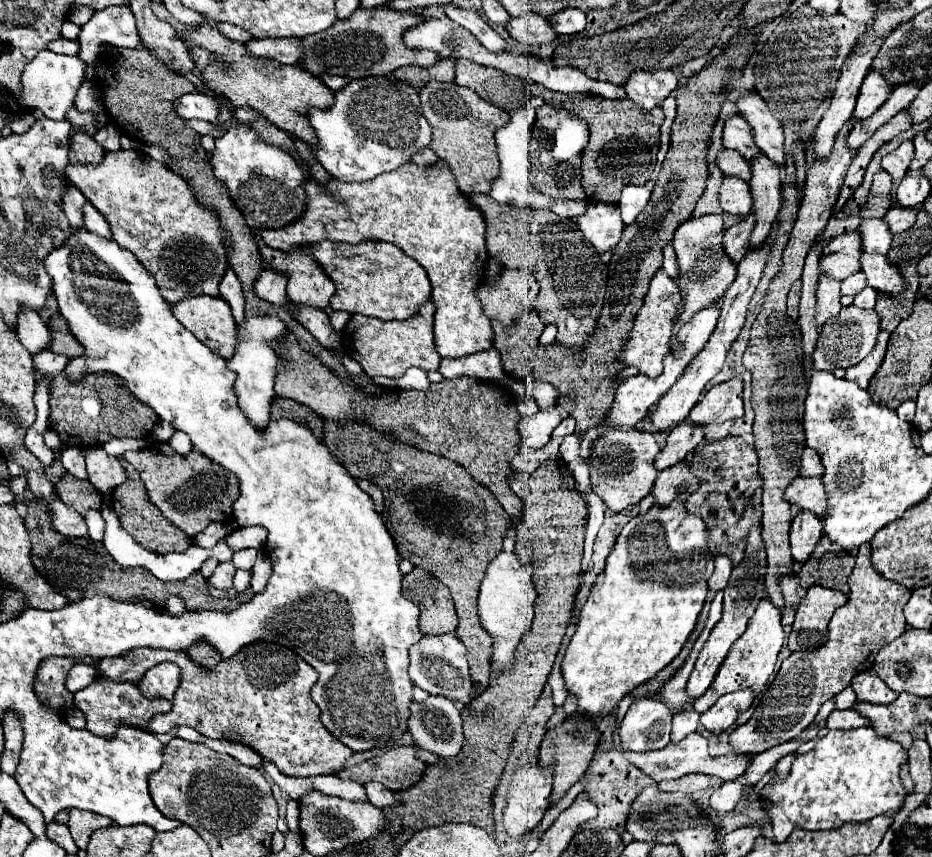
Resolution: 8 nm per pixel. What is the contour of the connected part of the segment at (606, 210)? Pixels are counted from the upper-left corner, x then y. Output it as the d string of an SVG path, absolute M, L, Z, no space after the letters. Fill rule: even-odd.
M588 202L584 214L578 216L578 228L598 252L610 252L622 236L620 210L616 204Z

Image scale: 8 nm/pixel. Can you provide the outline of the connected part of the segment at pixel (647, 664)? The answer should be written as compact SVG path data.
M674 500L674 504L668 504L666 508L656 508L654 506L646 514L638 514L636 518L632 518L622 528L620 536L616 538L616 546L614 546L614 550L610 552L610 556L606 560L604 570L598 574L596 584L592 586L586 604L580 608L580 616L578 616L578 622L576 622L576 632L574 632L574 636L572 636L572 640L570 640L568 648L566 648L564 660L562 660L562 678L564 678L566 690L568 690L568 694L576 696L580 712L586 712L588 716L608 716L608 714L614 714L614 710L618 708L620 700L626 694L630 694L638 684L654 678L662 668L666 668L680 654L684 642L688 640L690 632L694 630L698 614L700 614L702 604L706 600L706 592L708 592L708 584L706 582L708 582L708 576L712 574L712 570L714 570L714 554L710 554L710 550L708 550L704 524L702 524L702 520L698 516L688 514L680 500Z

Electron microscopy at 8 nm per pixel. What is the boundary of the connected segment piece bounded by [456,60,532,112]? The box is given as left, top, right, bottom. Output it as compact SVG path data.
M456 60L456 84L474 90L480 98L506 112L526 106L532 98L528 80L468 60Z

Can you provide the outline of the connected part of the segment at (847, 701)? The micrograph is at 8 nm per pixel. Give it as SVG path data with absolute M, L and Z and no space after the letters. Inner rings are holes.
M850 686L844 688L844 690L836 696L836 708L838 708L838 710L848 710L854 702L856 702L856 694L854 694L854 690L852 690Z

